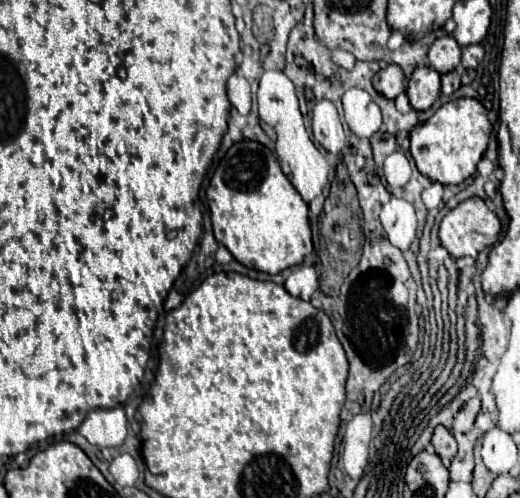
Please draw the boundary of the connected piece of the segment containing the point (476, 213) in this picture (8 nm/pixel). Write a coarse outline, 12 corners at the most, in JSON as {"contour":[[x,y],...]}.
{"contour":[[481,197],[451,209],[439,227],[455,257],[477,257],[501,233]]}

